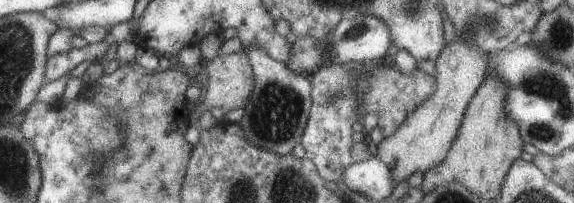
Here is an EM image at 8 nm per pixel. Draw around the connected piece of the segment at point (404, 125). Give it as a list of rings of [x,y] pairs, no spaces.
[[[456,36],[456,40],[453,43],[446,45],[441,50],[435,62],[435,71],[437,74],[435,77],[436,88],[433,95],[422,104],[419,104],[419,106],[397,126],[397,130],[395,130],[391,136],[384,137],[381,142],[375,147],[372,147],[373,153],[377,158],[389,168],[393,184],[397,185],[401,180],[408,180],[408,177],[414,172],[424,174],[429,168],[437,166],[441,160],[445,159],[451,142],[455,140],[457,130],[463,120],[463,114],[465,114],[469,100],[475,95],[475,92],[479,89],[479,86],[487,76],[486,56],[484,52],[481,53],[464,39],[459,39],[458,36]]]

